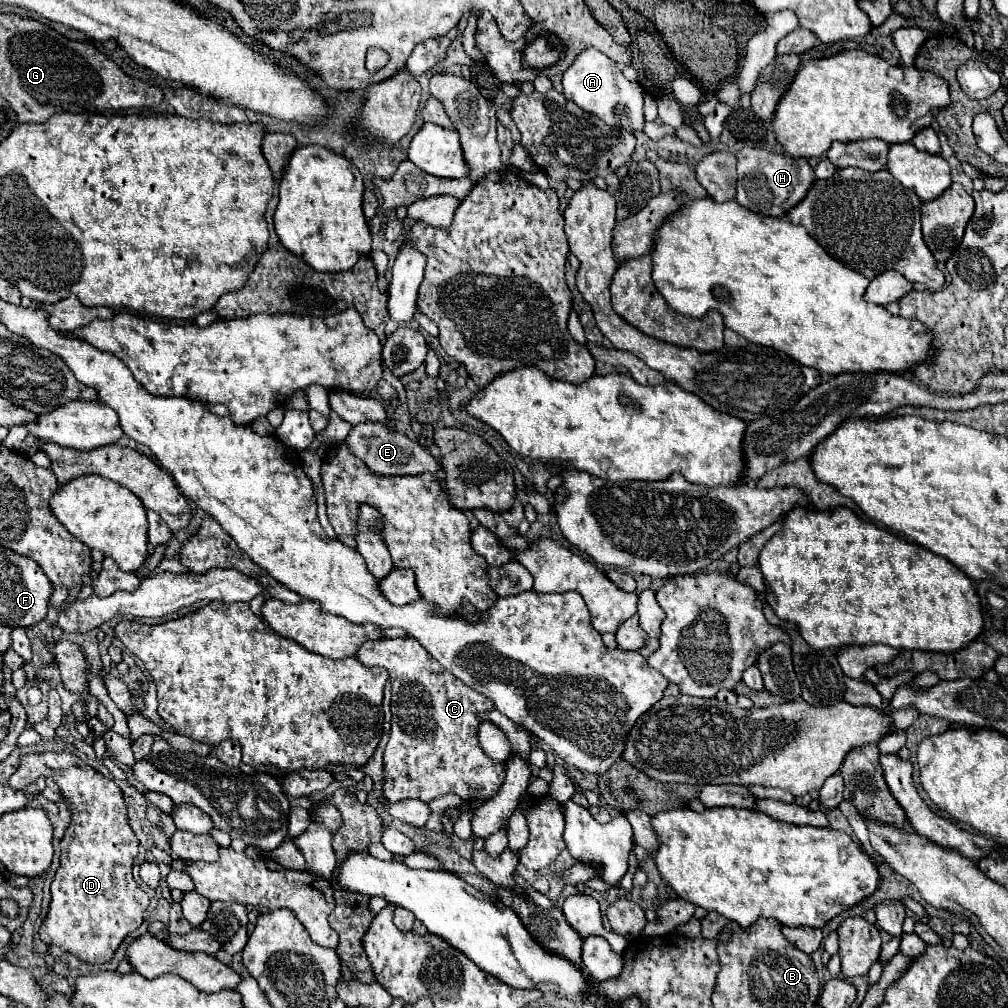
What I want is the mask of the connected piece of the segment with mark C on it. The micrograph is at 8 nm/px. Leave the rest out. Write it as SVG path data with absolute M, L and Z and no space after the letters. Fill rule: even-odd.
M382 638L382 640L368 640L364 642L356 658L364 666L384 666L390 676L392 684L392 698L390 710L392 710L392 730L390 740L384 752L384 796L388 800L406 800L406 798L418 798L424 802L430 802L432 798L438 798L442 794L456 794L464 800L488 800L496 796L496 788L504 782L504 764L496 764L484 756L478 740L476 740L476 728L480 724L478 712L492 710L492 702L476 692L474 688L468 688L466 684L460 684L456 676L452 676L448 670L440 668L420 644L412 638Z

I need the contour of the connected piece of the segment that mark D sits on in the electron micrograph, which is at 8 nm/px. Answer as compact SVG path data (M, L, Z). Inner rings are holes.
M68 750L24 754L10 778L10 786L24 790L40 776L52 778L60 786L72 810L72 822L60 840L60 868L52 880L48 916L38 930L40 940L88 964L110 962L120 942L140 928L144 910L148 908L146 892L132 878L138 840L128 826L122 792L110 778Z

